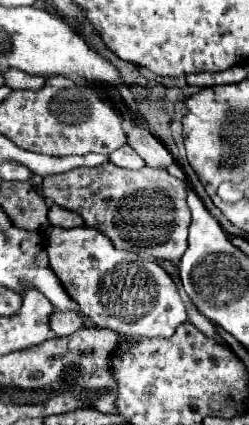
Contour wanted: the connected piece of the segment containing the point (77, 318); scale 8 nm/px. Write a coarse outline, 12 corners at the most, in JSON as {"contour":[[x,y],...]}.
{"contour":[[54,312],[50,330],[68,336],[84,322],[78,312]]}

